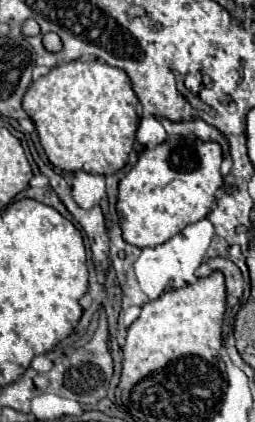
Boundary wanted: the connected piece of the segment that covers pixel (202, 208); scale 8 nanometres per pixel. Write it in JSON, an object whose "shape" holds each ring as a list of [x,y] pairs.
{"shape":[[[171,137],[153,149],[145,149],[139,155],[137,163],[131,167],[131,171],[119,181],[117,215],[119,215],[123,239],[139,249],[157,247],[157,245],[169,241],[173,235],[181,233],[181,229],[185,229],[185,225],[205,219],[211,209],[217,189],[223,185],[223,175],[219,169],[221,161],[223,161],[223,153],[221,153],[219,143],[211,143],[211,141],[205,143],[199,139]]]}

